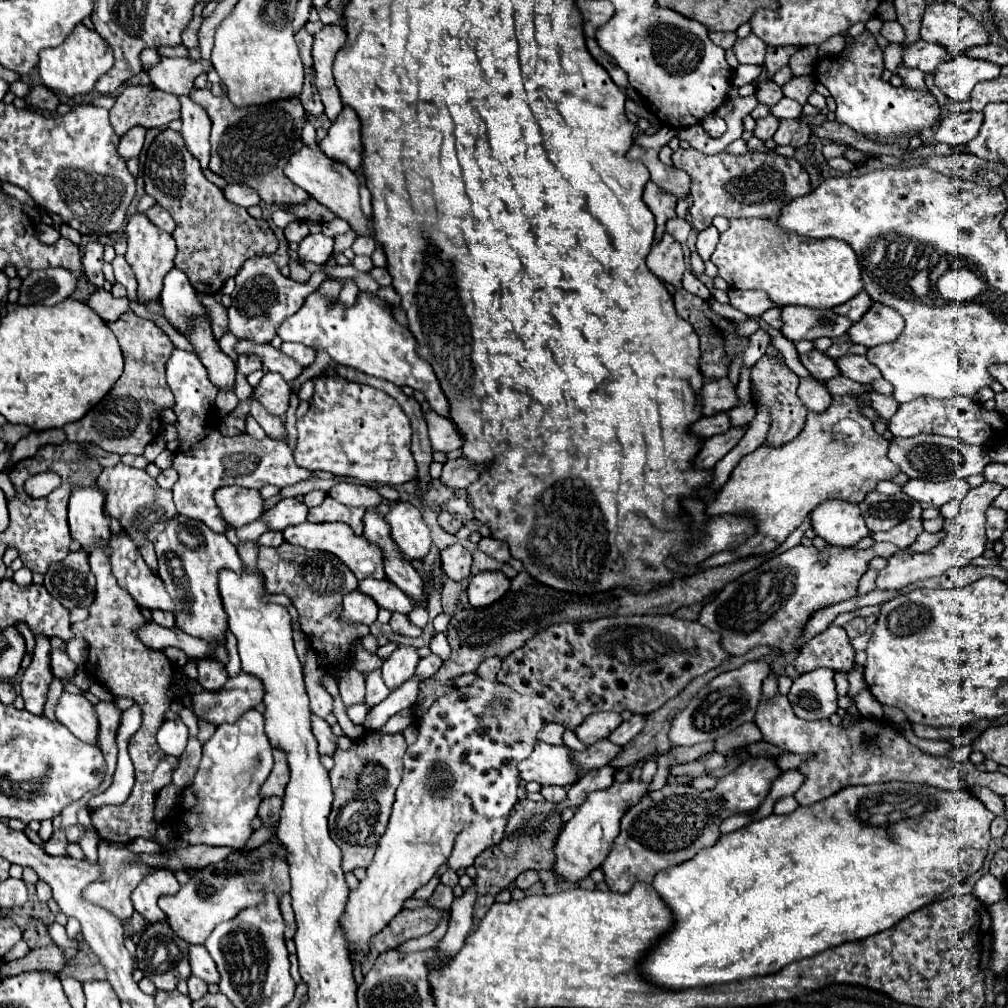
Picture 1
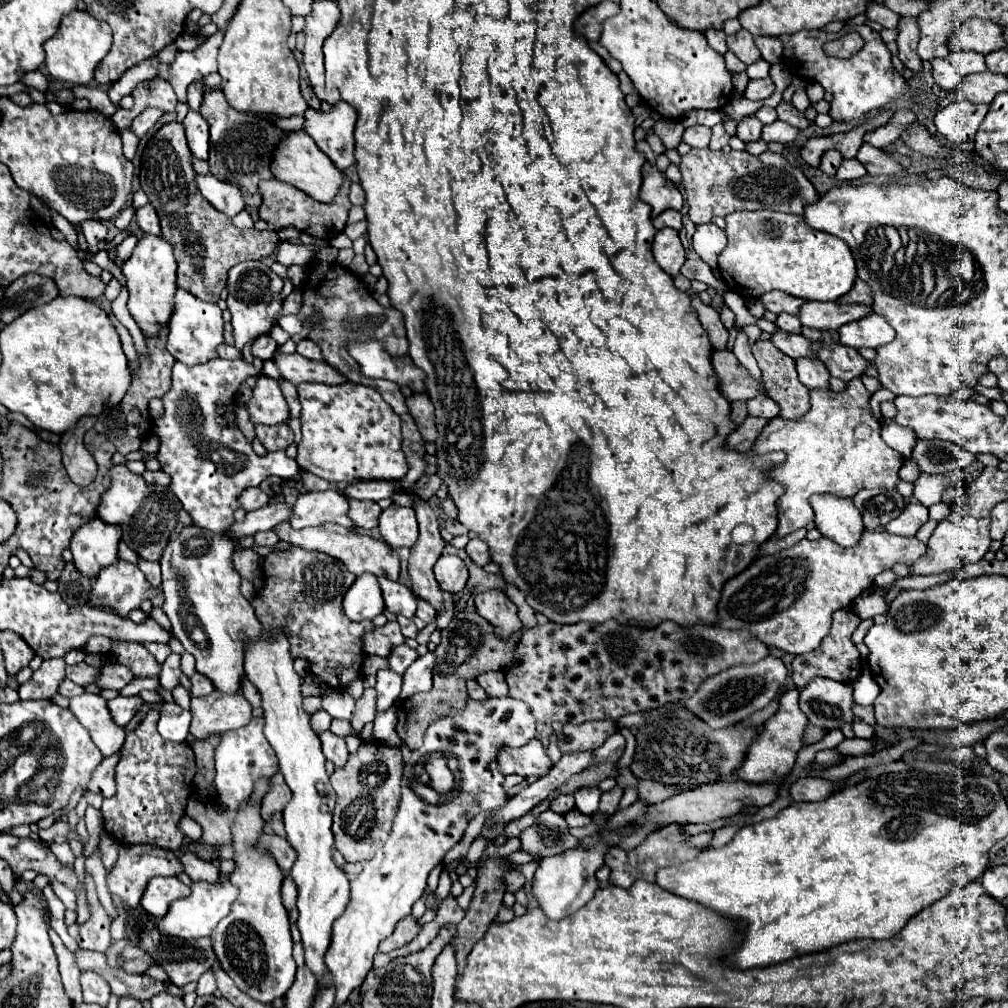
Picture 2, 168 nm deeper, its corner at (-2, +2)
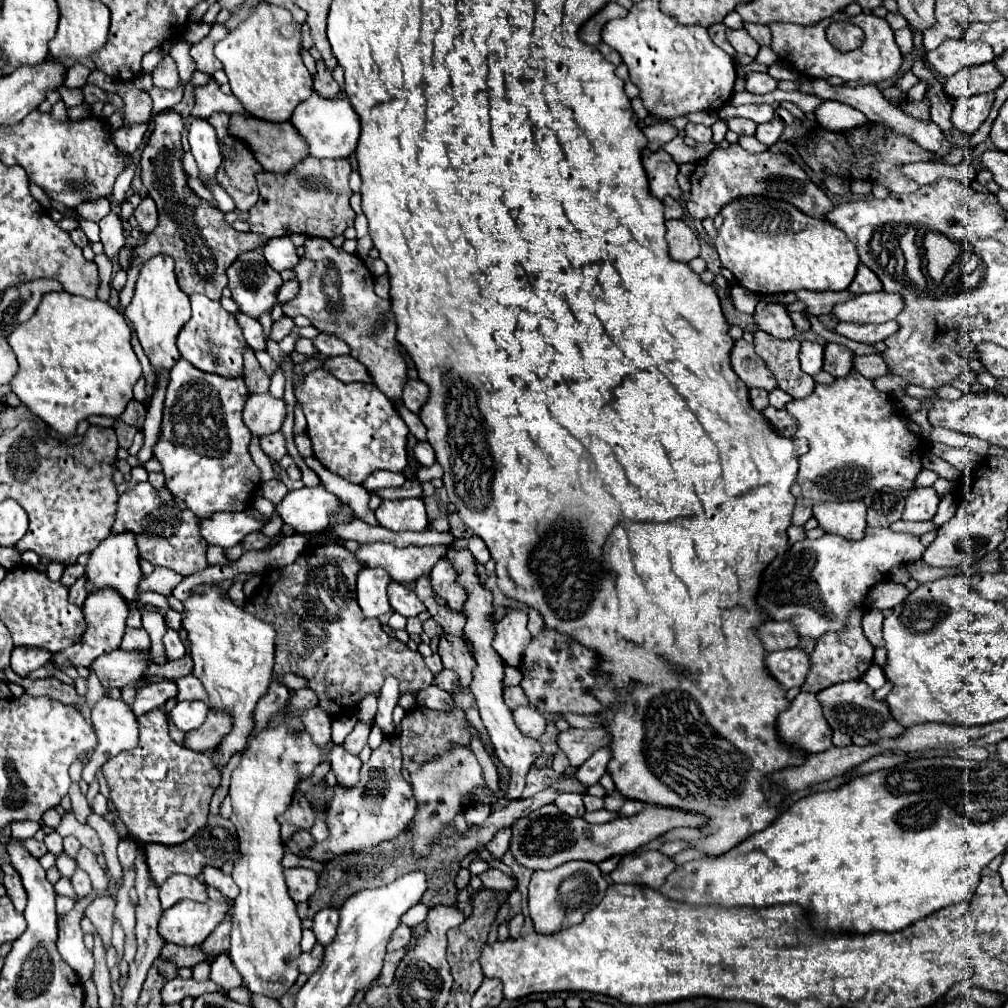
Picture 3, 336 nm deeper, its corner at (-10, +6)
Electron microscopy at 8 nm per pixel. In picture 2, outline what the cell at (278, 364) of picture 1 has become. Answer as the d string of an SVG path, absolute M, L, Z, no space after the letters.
M278 350L274 354L274 362L278 366L278 372L280 372L282 380L292 382L294 386L298 386L302 382L324 382L324 384L340 384L340 382L346 382L342 378L342 374L338 374L326 362L308 360L308 358L300 356L298 352L284 354L284 352Z

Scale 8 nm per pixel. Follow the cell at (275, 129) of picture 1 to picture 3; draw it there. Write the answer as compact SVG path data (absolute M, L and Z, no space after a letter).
M216 112L208 118L208 122L214 126L216 130L216 136L218 136L218 144L220 144L220 152L222 152L222 166L218 170L218 180L220 180L220 186L232 196L234 204L236 204L236 210L250 210L252 204L256 204L256 198L258 198L258 186L256 186L256 172L262 170L262 166L256 162L254 154L248 150L248 146L236 138L232 138L226 128L228 128L228 118L230 114L224 114L224 112Z

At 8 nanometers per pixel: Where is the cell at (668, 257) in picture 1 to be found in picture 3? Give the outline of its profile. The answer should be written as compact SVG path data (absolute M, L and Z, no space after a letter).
M666 220L666 242L674 260L690 262L700 254L700 240L696 232L682 220Z

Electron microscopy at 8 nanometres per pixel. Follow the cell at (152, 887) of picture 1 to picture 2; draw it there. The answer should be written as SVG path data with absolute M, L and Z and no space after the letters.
M156 876L148 882L140 906L154 918L162 918L168 912L168 906L176 898L188 896L188 886L184 886L176 876Z

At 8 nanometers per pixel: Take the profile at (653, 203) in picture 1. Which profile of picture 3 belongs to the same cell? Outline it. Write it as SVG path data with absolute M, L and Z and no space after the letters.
M642 150L642 164L646 168L648 180L650 180L650 192L656 198L664 198L664 196L672 196L672 198L680 198L680 188L676 182L676 174L678 174L678 164L672 160L670 154L666 154L664 150Z

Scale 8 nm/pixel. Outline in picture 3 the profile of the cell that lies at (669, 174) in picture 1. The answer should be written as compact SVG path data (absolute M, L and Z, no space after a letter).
M652 124L644 128L644 136L648 138L650 150L660 150L666 142L670 142L674 136L678 136L678 130L672 124Z

